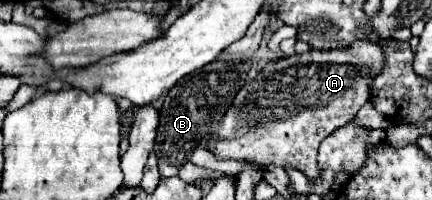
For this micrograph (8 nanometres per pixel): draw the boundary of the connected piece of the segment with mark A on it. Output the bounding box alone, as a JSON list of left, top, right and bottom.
[208,40,382,178]

